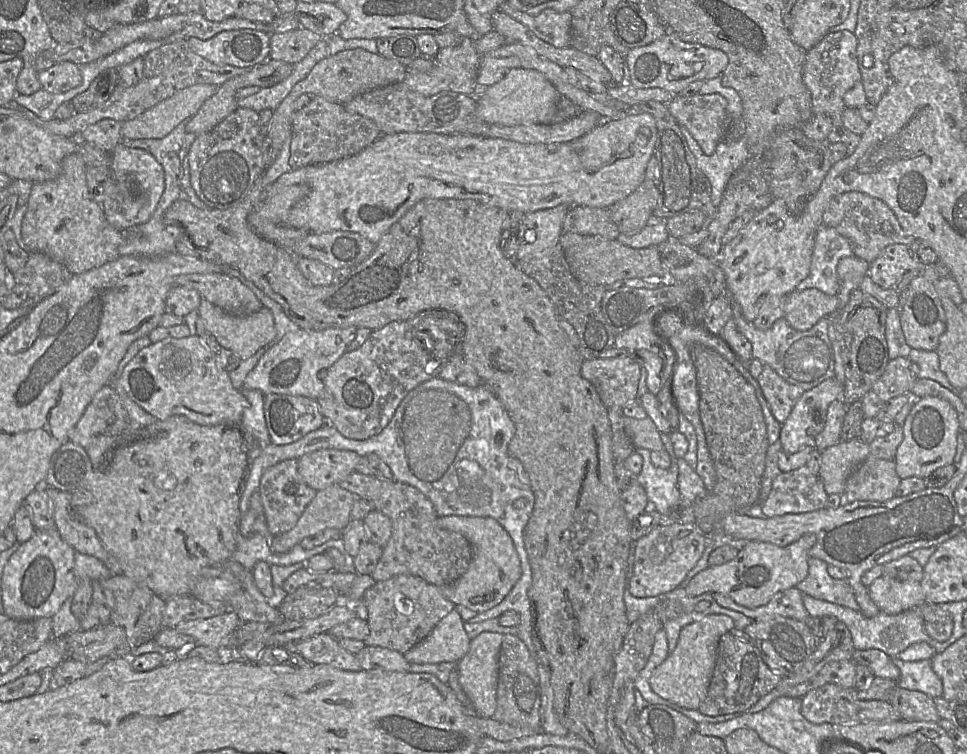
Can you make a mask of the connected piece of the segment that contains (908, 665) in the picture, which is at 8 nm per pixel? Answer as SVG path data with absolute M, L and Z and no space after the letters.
M899 657L892 660L900 670L897 686L923 692L931 698L942 697L943 684L933 671L930 660L903 661Z

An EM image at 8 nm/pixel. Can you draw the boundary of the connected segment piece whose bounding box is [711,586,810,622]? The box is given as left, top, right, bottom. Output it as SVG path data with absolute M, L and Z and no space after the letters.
M797 586L777 592L767 604L756 608L739 605L722 593L713 592L711 595L720 606L741 612L754 621L766 621L780 616L810 621L810 615L803 604L803 593Z

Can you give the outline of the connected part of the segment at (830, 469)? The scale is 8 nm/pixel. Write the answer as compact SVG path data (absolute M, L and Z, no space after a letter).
M852 439L822 451L819 477L828 495L845 492L850 474L870 455L869 445L860 439Z

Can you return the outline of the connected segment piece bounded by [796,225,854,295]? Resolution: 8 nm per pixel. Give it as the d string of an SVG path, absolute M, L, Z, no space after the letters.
M822 225L816 235L809 275L796 290L816 288L828 295L839 290L837 265L840 259L853 256L851 242L834 228Z

